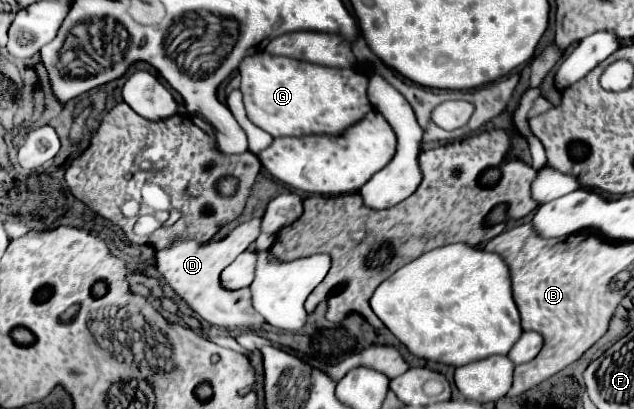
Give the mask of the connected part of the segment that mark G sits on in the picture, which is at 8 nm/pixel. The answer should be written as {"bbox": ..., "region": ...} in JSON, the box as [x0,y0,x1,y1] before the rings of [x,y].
{"bbox":[238,52,372,136],"region":[[[254,52],[240,62],[238,70],[248,118],[272,136],[342,134],[372,110],[366,96],[368,74],[356,68],[328,68],[288,56]]]}

